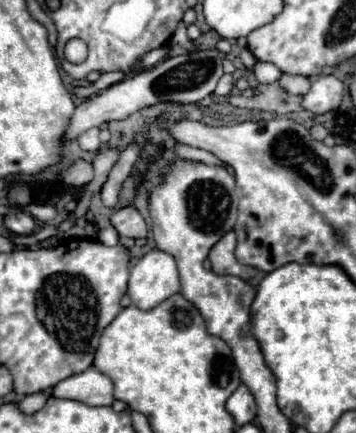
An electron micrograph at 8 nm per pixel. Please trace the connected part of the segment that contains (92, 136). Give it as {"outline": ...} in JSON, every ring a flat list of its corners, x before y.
{"outline":[[91,128,91,130,87,130,87,132,83,132,79,138,77,138,77,142,79,142,79,146,83,148,83,150,89,150,89,152,97,152,99,148,101,148,101,142,99,142,99,130,97,128]]}

